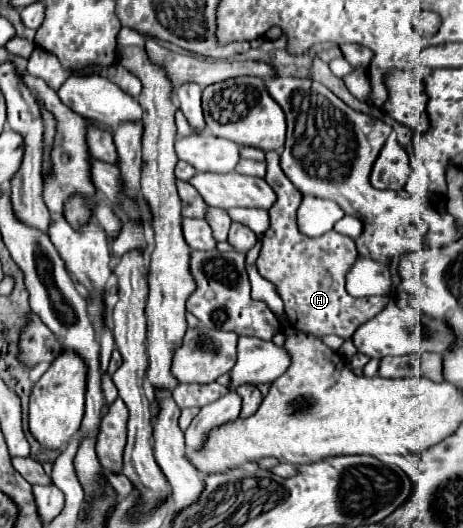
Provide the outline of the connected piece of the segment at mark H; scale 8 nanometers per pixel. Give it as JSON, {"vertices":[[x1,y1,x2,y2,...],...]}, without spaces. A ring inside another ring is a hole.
{"vertices":[[277,151,267,153,265,181,271,185,271,189,275,189,277,201,269,209,271,227,263,235,263,249,257,259,259,275,275,285,277,295,285,303,285,315,295,329,311,333,315,337,325,337,333,333,343,339,351,339,357,327,373,319,389,303,389,299,387,297,355,299,347,295,343,279,347,275,347,267,351,267,351,263,355,263,357,259,355,241,351,237,345,237,337,231,329,231,327,235,311,239,299,233,295,217,303,195,295,189,295,185,287,179,283,169,279,167]]}

